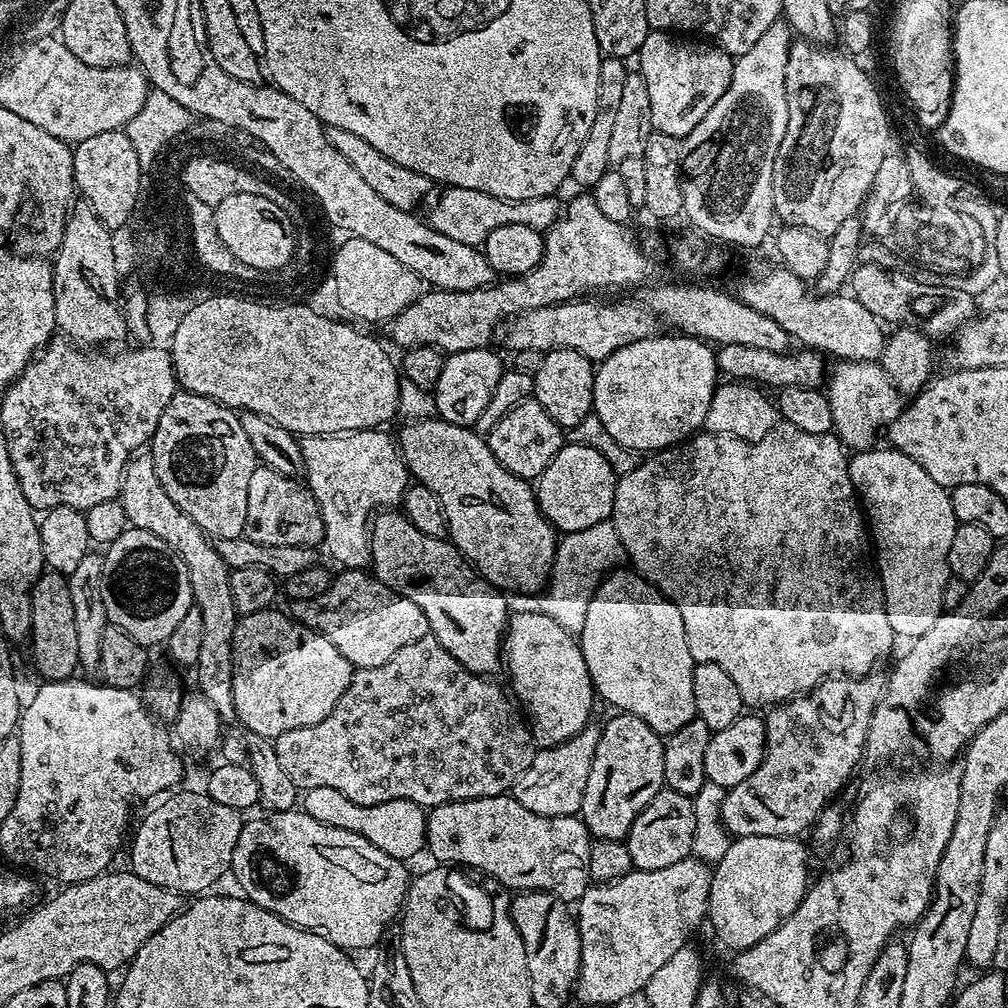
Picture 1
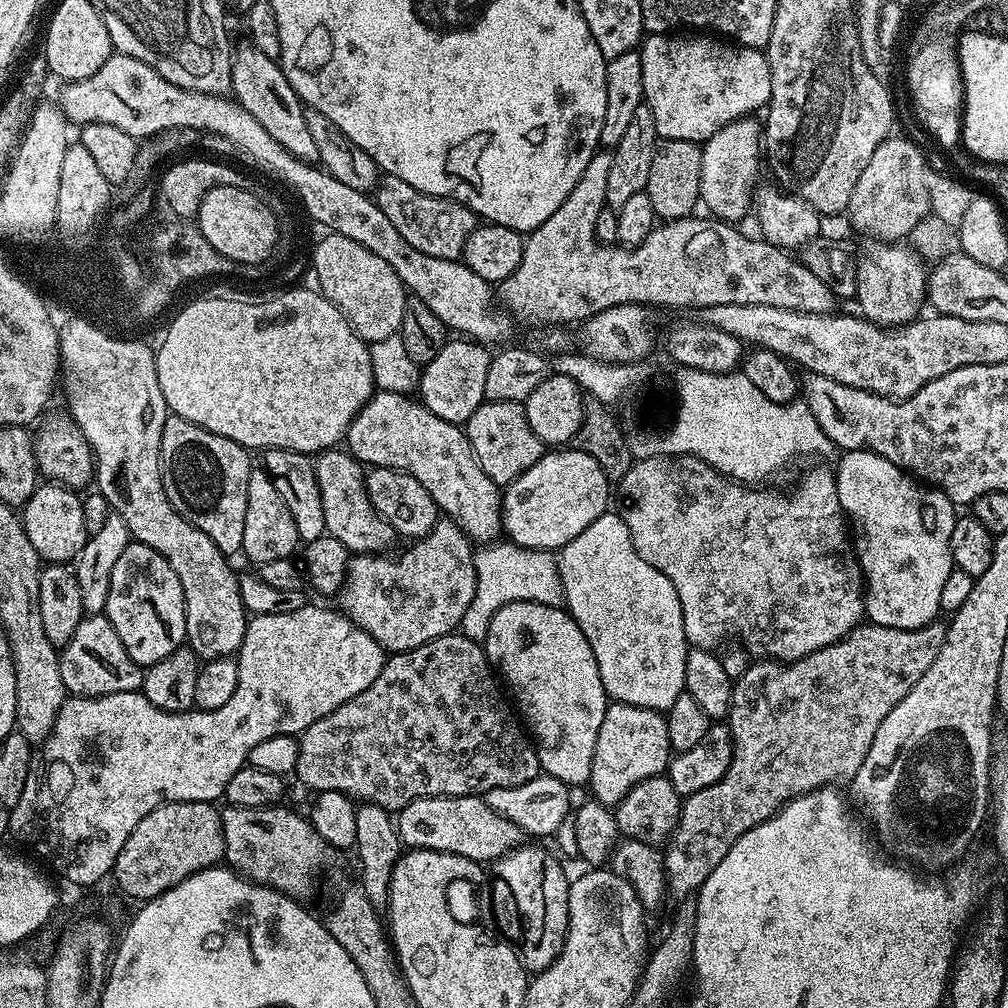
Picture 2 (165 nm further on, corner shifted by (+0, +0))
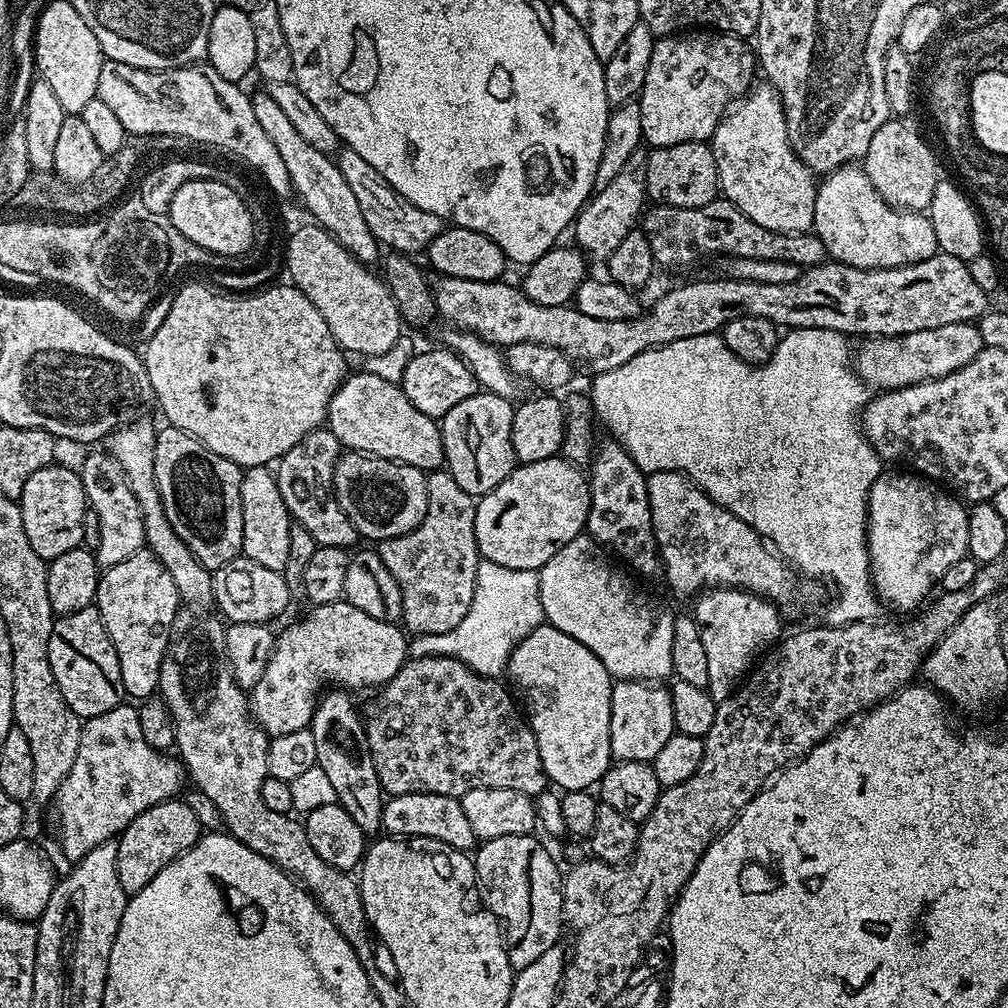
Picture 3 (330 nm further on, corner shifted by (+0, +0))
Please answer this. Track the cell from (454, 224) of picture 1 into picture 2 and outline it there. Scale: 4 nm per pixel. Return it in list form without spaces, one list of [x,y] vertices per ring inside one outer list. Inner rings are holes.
[[[381,175],[375,189],[374,199],[377,206],[390,218],[398,234],[414,246],[414,250],[422,250],[422,254],[434,254],[434,258],[460,260],[464,254],[466,238],[478,227],[478,217],[464,204],[450,200],[446,196],[431,196],[422,190],[414,190],[410,182],[402,182],[402,178]]]

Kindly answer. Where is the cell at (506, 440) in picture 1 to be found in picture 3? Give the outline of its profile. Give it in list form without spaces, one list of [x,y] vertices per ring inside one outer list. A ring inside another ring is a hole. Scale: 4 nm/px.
[[[478,390],[466,398],[466,402],[458,402],[458,406],[439,421],[446,471],[462,490],[466,490],[466,494],[474,498],[485,496],[518,466],[512,441],[513,411],[512,400]]]

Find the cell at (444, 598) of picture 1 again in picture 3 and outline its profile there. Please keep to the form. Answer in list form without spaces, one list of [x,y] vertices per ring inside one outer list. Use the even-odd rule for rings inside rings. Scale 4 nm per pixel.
[[[321,426],[306,434],[306,438],[298,442],[298,446],[280,457],[275,473],[278,490],[282,490],[282,502],[286,502],[293,521],[310,530],[317,546],[334,546],[348,550],[353,547],[351,544],[358,540],[358,533],[350,518],[346,518],[346,514],[333,498],[332,491],[334,466],[341,454],[342,446],[338,438],[334,438],[328,427]]]

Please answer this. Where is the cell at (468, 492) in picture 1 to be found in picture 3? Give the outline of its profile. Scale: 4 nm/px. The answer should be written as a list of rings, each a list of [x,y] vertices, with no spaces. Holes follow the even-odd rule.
[[[363,370],[354,372],[345,375],[344,381],[330,398],[326,427],[332,431],[334,438],[338,438],[338,442],[345,449],[354,452],[365,452],[368,456],[396,460],[400,464],[420,468],[425,474],[437,471],[444,464],[444,447],[439,423],[433,417],[422,414],[422,410],[418,410],[418,406],[414,406],[414,402],[406,398],[404,389],[399,384],[385,382],[378,378],[378,374],[370,374]]]

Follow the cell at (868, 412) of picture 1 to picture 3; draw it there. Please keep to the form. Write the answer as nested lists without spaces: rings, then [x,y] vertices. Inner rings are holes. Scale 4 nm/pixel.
[[[972,322],[918,330],[905,336],[873,336],[861,344],[864,345],[854,352],[854,371],[876,390],[908,388],[911,384],[937,380],[969,364],[985,347],[979,327]]]

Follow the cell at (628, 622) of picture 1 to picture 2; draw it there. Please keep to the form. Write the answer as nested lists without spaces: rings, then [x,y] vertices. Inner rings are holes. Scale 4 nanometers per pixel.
[[[609,510],[602,513],[578,538],[574,538],[566,547],[559,549],[558,563],[560,566],[560,581],[564,584],[564,603],[563,607],[578,622],[582,634],[586,634],[586,642],[590,642],[590,650],[594,650],[594,658],[598,662],[598,674],[602,678],[602,686],[609,701],[618,704],[629,704],[630,706],[642,706],[655,712],[667,713],[670,706],[674,706],[674,701],[683,694],[684,679],[686,678],[686,658],[688,657],[689,643],[686,638],[686,630],[682,622],[682,602],[678,602],[678,590],[674,590],[674,582],[662,574],[662,570],[654,570],[638,550],[634,550],[634,542],[630,538],[630,530],[626,526],[623,515],[619,511]]]

